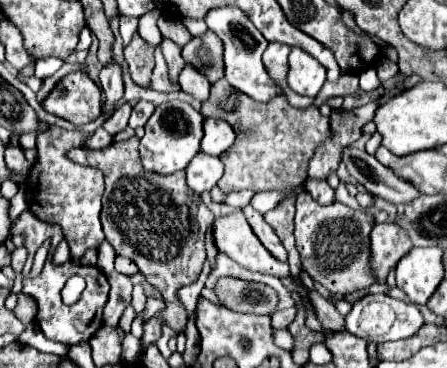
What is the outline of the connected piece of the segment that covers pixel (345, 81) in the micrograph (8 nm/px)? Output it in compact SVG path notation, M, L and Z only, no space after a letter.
M340 78L336 82L326 82L320 94L316 96L316 106L318 106L318 98L324 100L328 96L348 96L354 94L356 90L358 90L358 78Z

